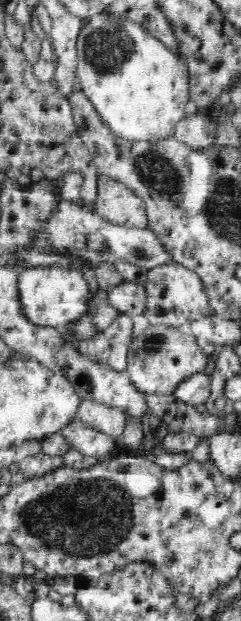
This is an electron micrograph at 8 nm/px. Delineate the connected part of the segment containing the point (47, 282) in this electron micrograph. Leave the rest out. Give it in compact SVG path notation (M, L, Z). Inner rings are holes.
M57 266L25 268L18 272L18 306L35 327L61 327L89 308L90 291L84 272Z

